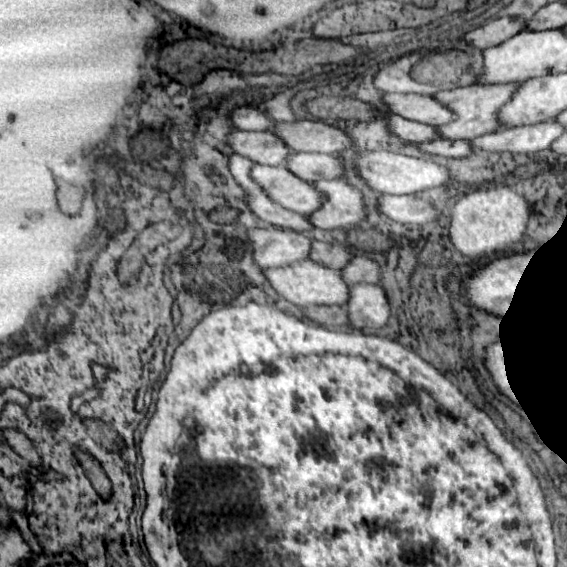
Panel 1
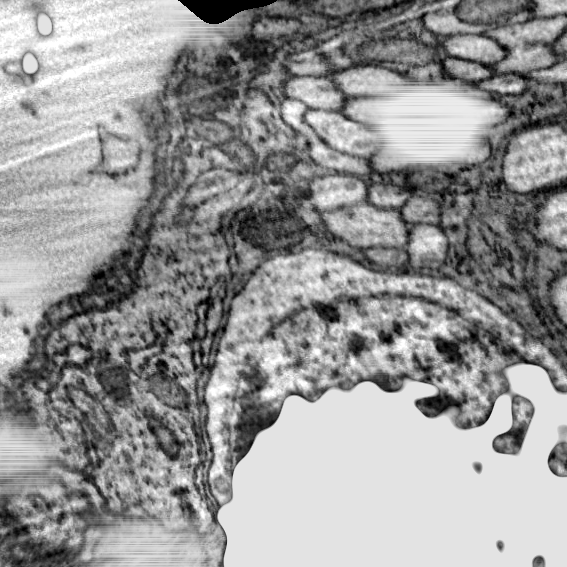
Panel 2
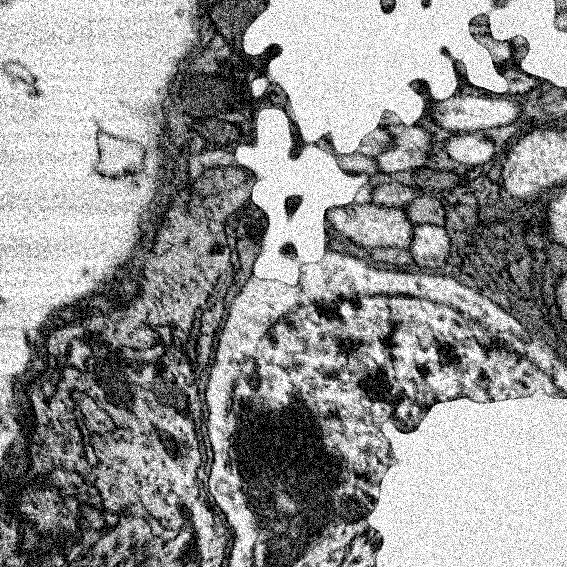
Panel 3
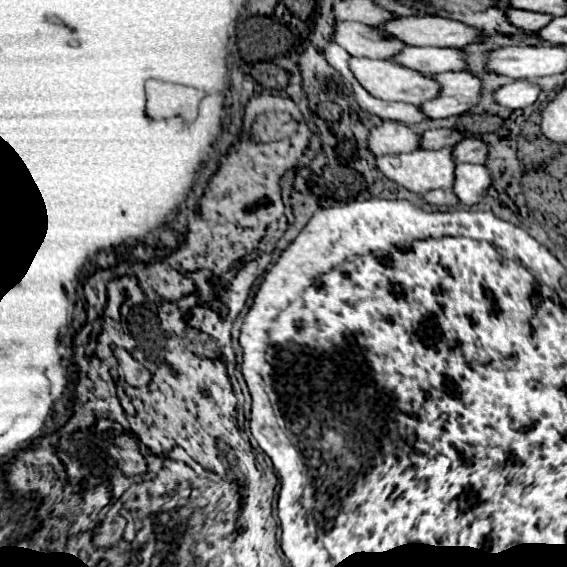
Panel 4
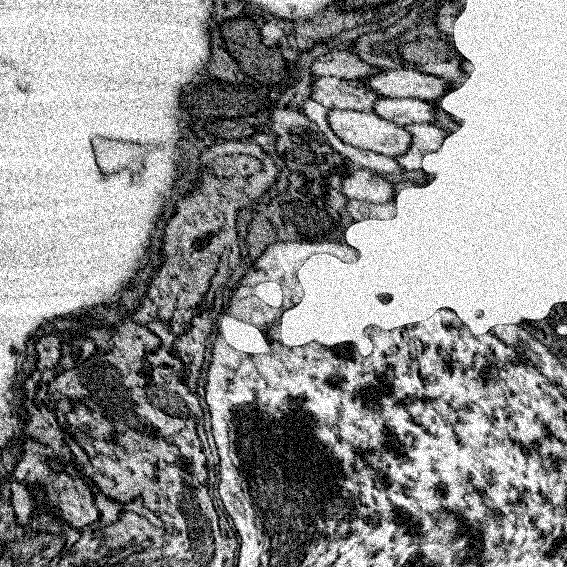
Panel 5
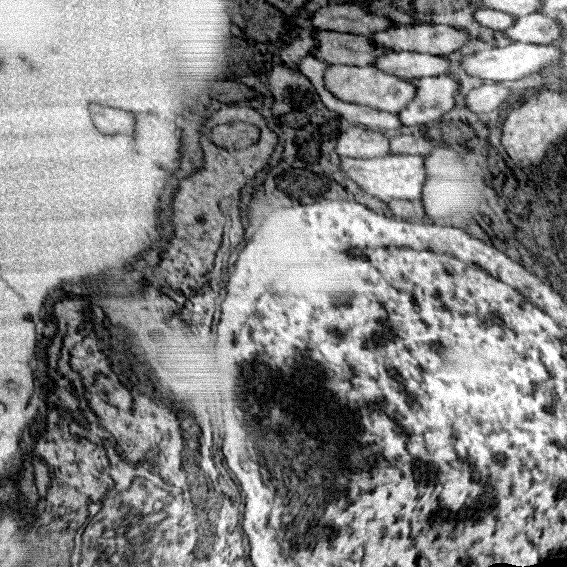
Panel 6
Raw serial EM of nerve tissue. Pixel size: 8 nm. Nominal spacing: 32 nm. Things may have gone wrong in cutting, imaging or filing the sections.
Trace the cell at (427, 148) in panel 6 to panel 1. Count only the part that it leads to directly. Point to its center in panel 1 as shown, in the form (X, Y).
(331, 255)

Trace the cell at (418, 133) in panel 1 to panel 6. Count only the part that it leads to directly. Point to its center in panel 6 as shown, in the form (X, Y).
(490, 18)

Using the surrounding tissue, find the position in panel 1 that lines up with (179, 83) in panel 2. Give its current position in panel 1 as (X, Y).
(131, 131)

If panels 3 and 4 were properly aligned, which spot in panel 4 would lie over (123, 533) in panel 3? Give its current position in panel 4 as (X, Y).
(167, 477)

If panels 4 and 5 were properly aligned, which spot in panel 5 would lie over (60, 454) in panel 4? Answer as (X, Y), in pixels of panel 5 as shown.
(10, 502)

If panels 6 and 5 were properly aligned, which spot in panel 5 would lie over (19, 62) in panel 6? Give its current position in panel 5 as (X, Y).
(15, 90)

